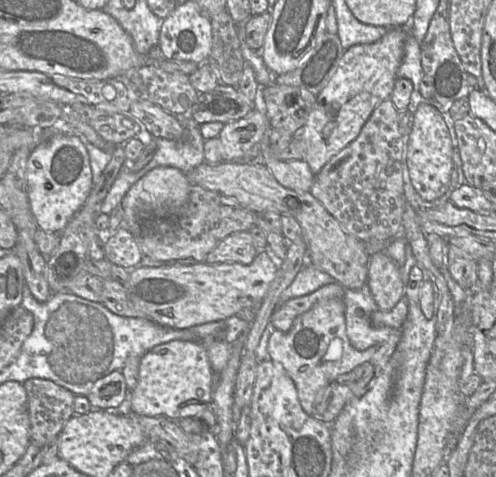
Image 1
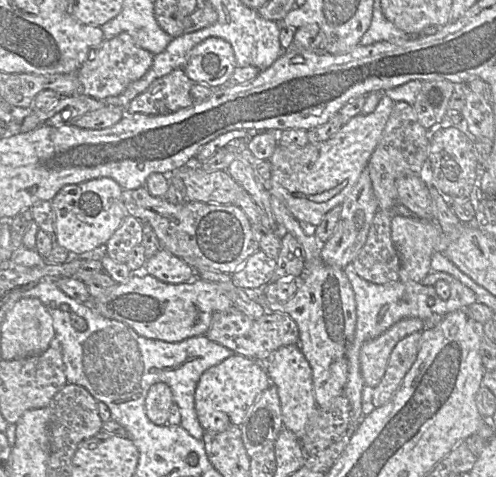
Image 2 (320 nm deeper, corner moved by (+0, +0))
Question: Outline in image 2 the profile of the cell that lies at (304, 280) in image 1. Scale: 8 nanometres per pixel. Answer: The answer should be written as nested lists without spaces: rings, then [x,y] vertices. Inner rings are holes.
[[[351,263],[343,268],[343,270],[352,287],[356,304],[356,326],[351,346],[348,349],[347,382],[344,388],[344,395],[349,400],[351,406],[350,422],[347,429],[351,433],[350,436],[352,436],[364,417],[361,406],[364,387],[360,368],[360,351],[362,346],[367,341],[381,335],[393,324],[402,319],[417,317],[424,320],[433,313],[445,316],[477,302],[477,298],[476,294],[470,288],[445,272],[431,271],[421,283],[414,281],[390,281],[384,284],[375,284],[364,280],[355,273]],[[439,280],[446,281],[450,286],[451,293],[447,300],[442,300],[433,287]]]

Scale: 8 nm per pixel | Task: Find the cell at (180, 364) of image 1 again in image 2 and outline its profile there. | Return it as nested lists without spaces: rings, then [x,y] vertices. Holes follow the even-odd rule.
[[[234,353],[206,370],[195,390],[195,411],[205,432],[240,426],[260,395],[272,385],[261,362]]]

